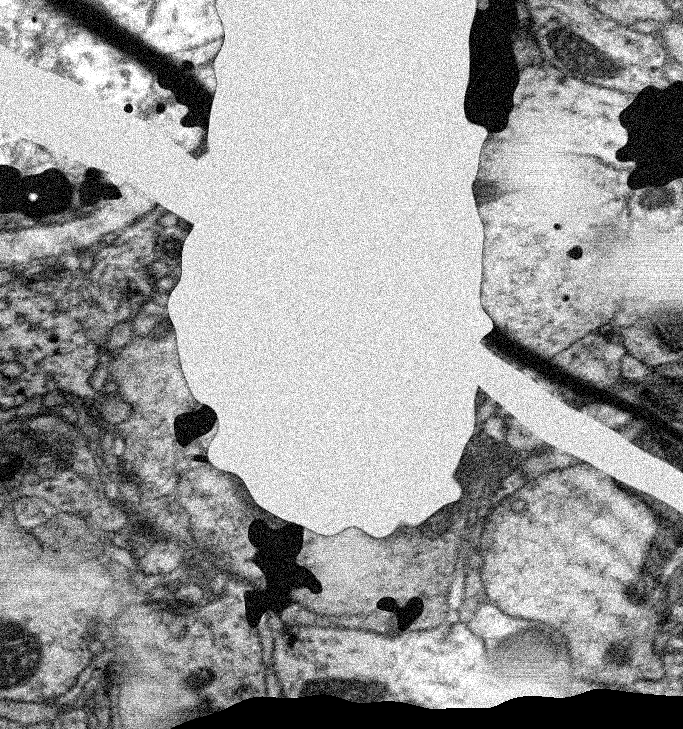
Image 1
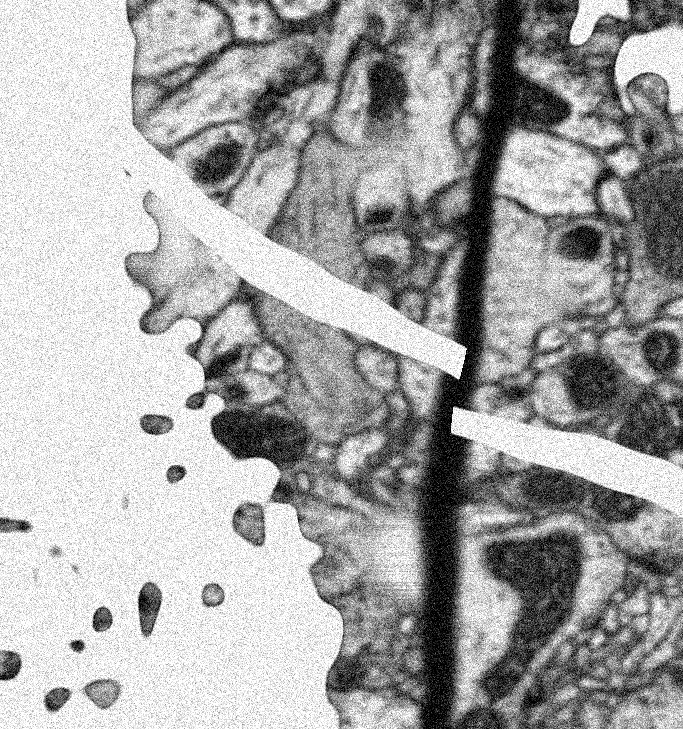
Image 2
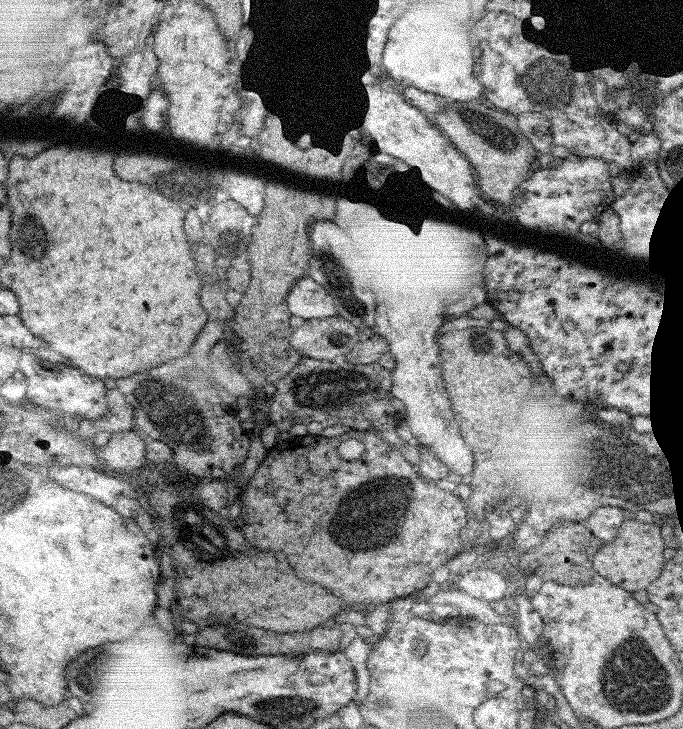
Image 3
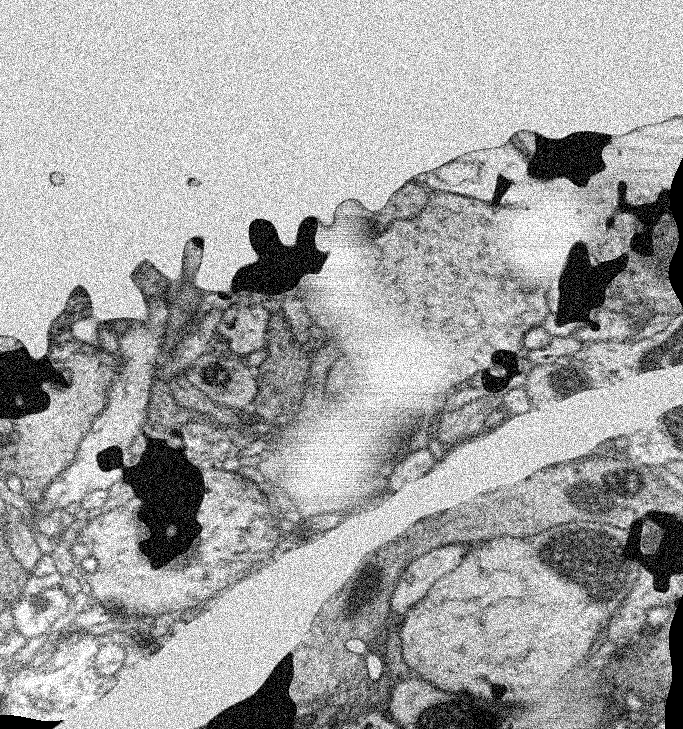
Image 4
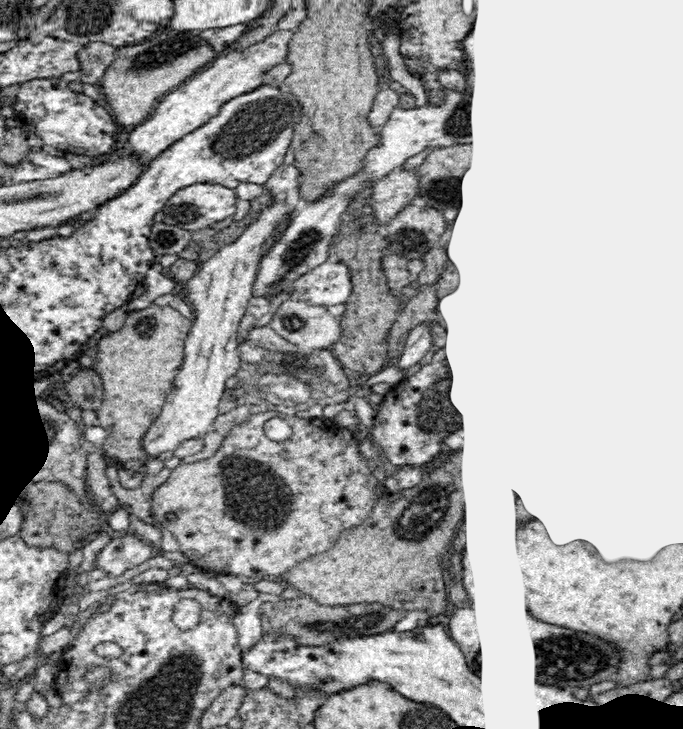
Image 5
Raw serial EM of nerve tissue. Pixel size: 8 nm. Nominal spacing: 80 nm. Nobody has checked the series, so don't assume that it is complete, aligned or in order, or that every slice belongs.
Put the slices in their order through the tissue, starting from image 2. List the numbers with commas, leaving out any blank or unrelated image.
2, 1, 3, 5, 4

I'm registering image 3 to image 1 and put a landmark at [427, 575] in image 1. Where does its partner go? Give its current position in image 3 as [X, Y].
[212, 596]

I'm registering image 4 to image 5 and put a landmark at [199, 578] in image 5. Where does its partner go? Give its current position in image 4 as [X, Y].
[119, 621]

